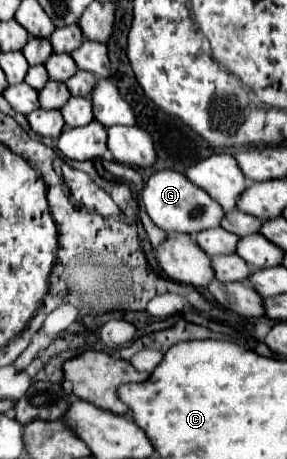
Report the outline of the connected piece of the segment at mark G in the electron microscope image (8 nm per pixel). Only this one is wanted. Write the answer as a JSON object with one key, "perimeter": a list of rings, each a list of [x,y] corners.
{"perimeter":[[[162,170],[150,176],[150,180],[144,186],[142,200],[146,206],[148,216],[152,222],[164,230],[166,234],[182,232],[182,234],[196,234],[208,228],[218,228],[220,220],[224,216],[224,210],[196,184],[192,184],[184,174],[174,170]]]}

